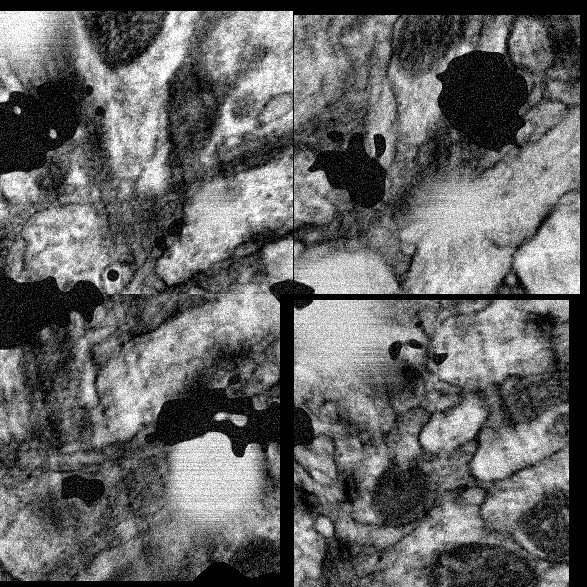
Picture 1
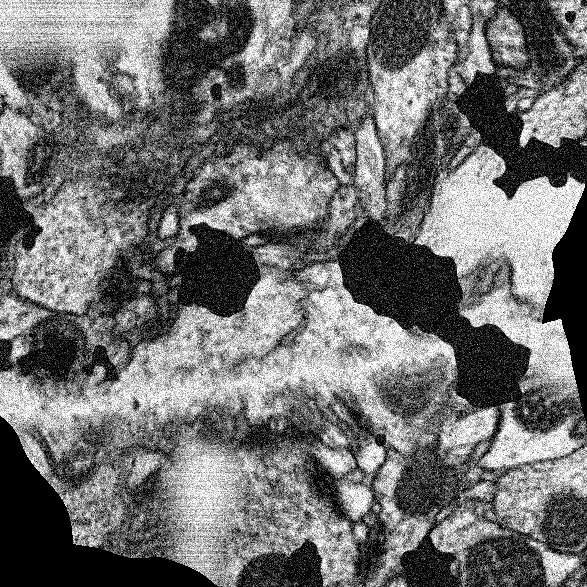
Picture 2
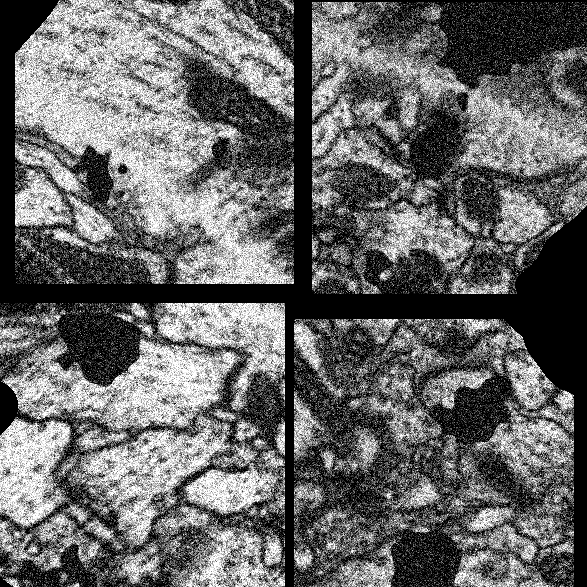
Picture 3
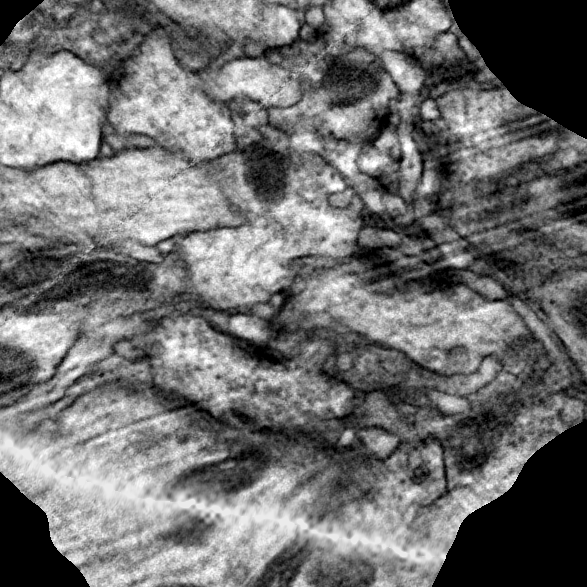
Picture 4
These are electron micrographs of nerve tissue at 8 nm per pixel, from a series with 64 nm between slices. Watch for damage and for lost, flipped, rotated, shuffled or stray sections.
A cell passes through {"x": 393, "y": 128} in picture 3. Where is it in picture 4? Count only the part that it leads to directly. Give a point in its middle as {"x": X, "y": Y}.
{"x": 383, "y": 140}

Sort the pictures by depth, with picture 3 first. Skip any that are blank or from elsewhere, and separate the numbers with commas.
3, 4, 1, 2

